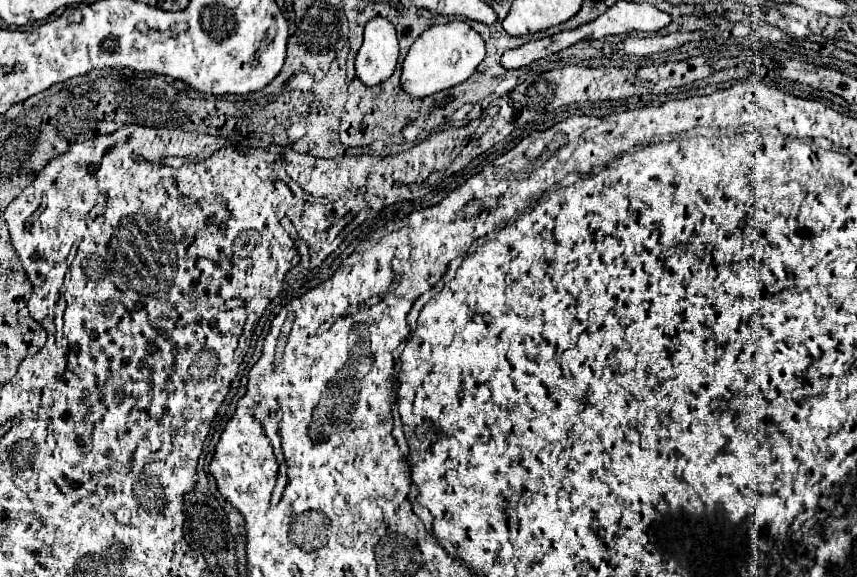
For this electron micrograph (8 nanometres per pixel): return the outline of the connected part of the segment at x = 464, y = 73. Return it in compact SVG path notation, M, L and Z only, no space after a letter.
M453 19L443 25L433 25L425 33L421 33L421 37L417 37L415 43L411 45L403 61L401 87L413 97L433 95L437 91L467 81L483 59L485 59L485 43L481 35L475 29L471 29L465 21Z

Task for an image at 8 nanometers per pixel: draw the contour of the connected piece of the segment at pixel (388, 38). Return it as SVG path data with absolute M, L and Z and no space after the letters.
M375 17L365 25L365 41L355 57L357 77L365 85L377 85L391 77L399 57L397 35L393 23Z

